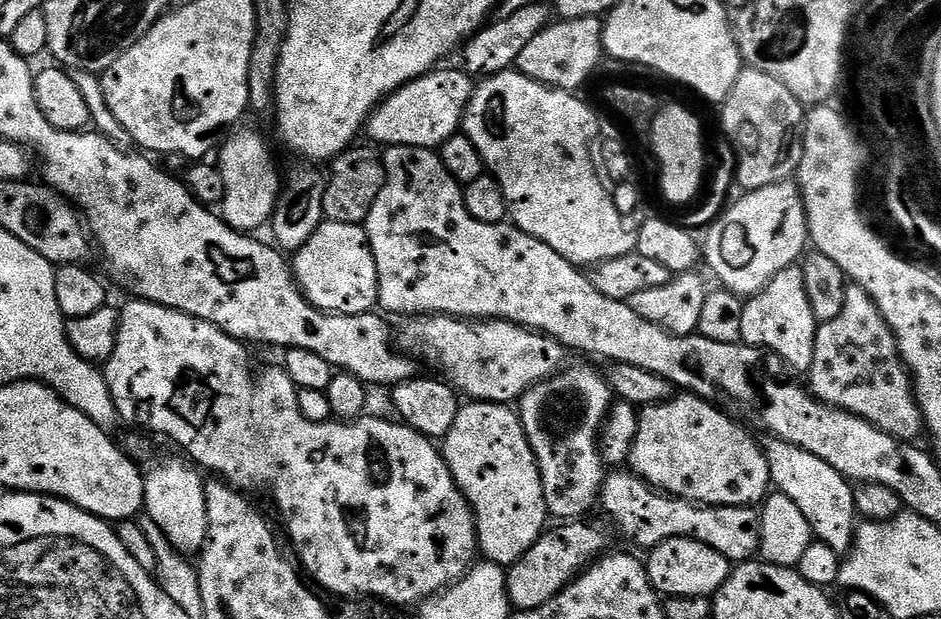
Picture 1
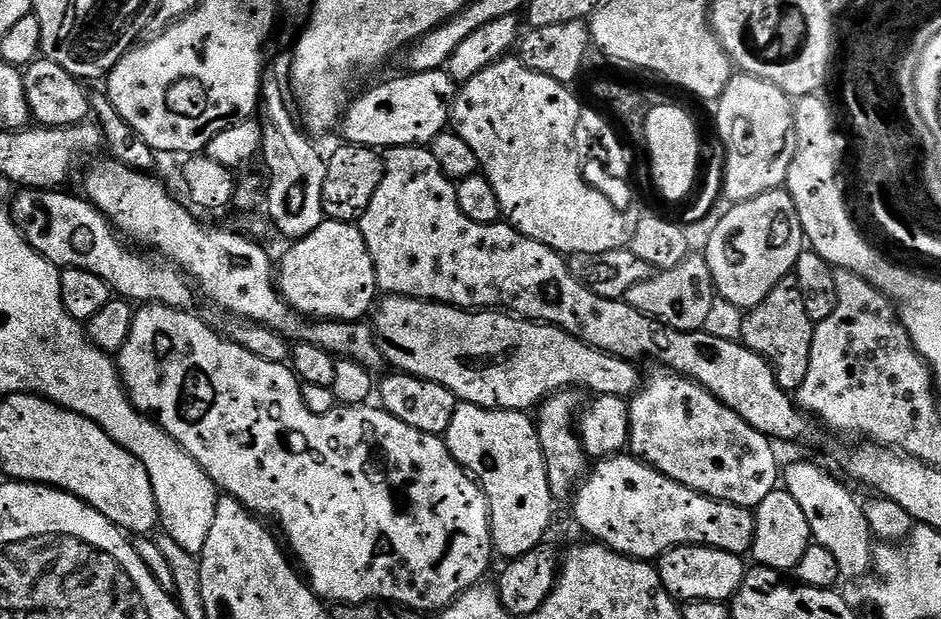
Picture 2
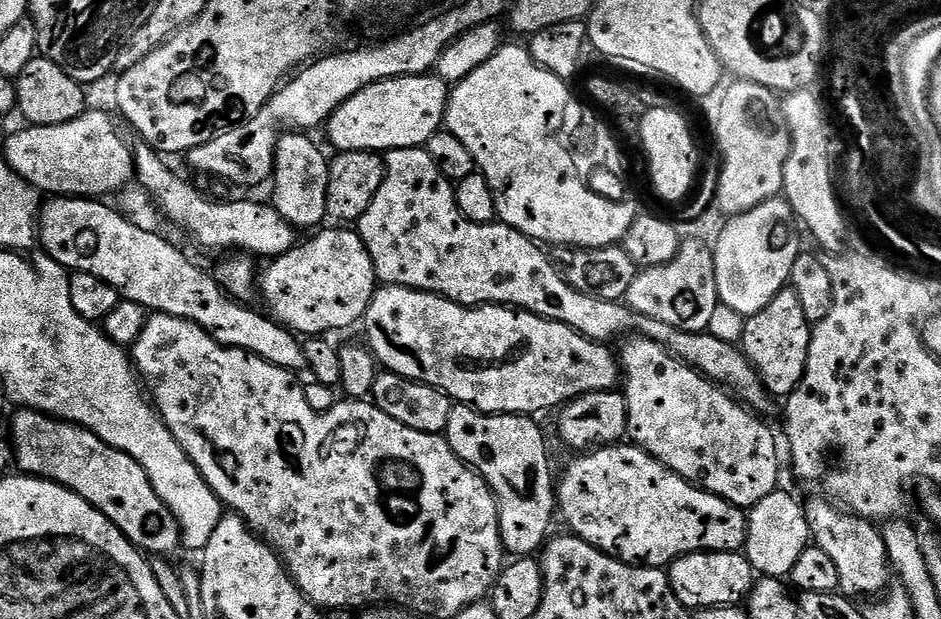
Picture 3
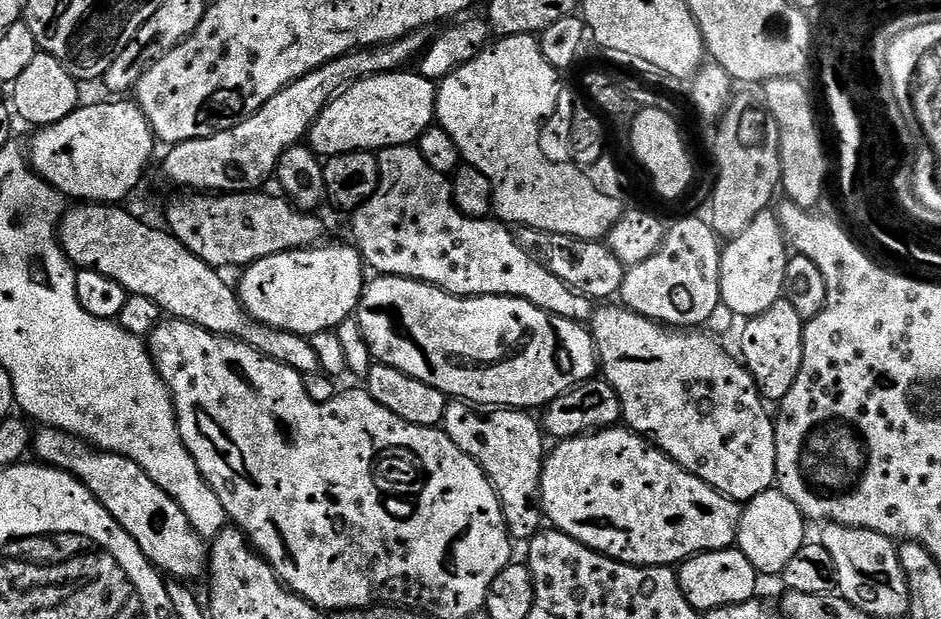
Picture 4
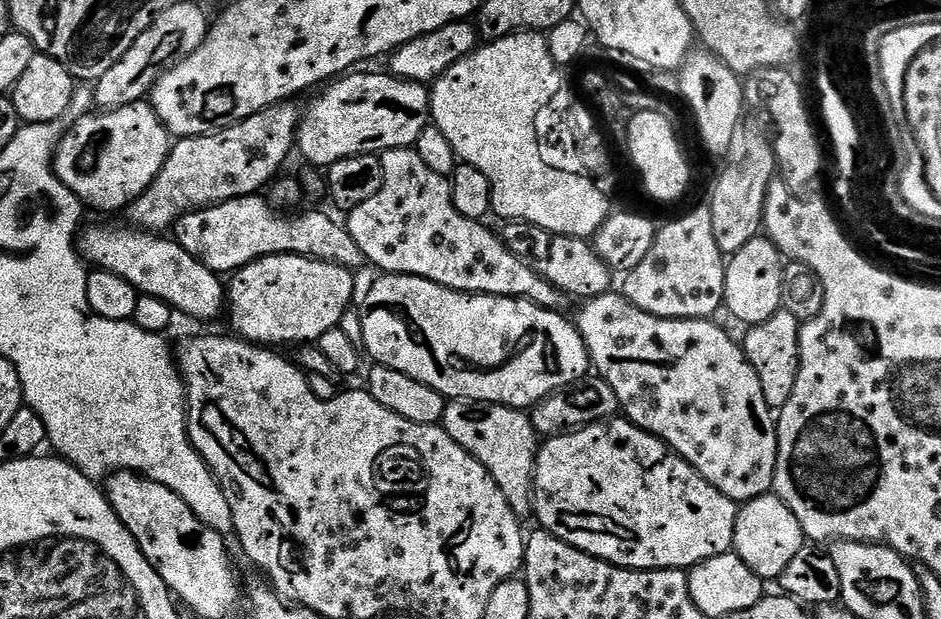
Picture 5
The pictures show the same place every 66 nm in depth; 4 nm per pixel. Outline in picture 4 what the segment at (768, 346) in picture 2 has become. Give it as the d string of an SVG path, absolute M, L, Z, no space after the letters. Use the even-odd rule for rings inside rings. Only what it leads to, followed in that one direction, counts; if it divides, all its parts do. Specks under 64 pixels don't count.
M783 298L774 302L770 310L762 310L762 314L743 321L738 356L754 378L756 389L765 401L778 402L786 398L786 394L790 394L790 386L794 386L794 381L798 379L798 370L802 370L805 323L798 310L794 310L794 306Z

